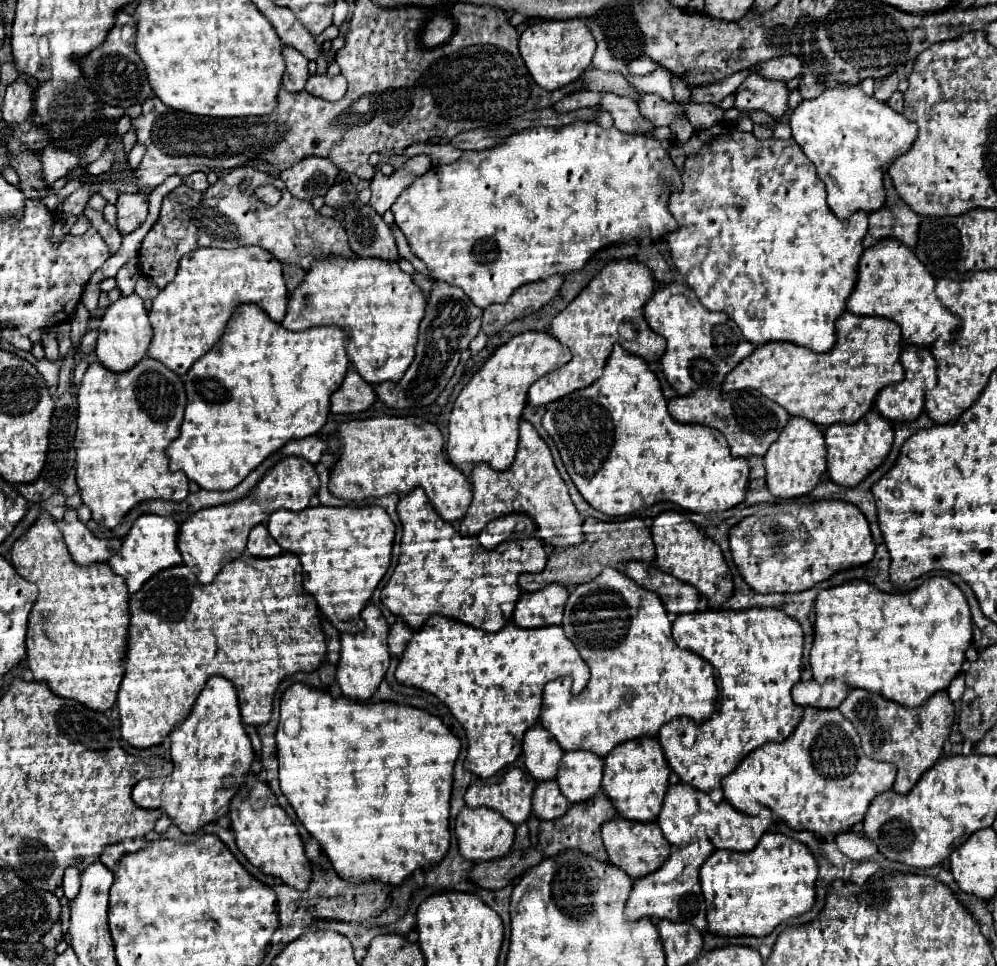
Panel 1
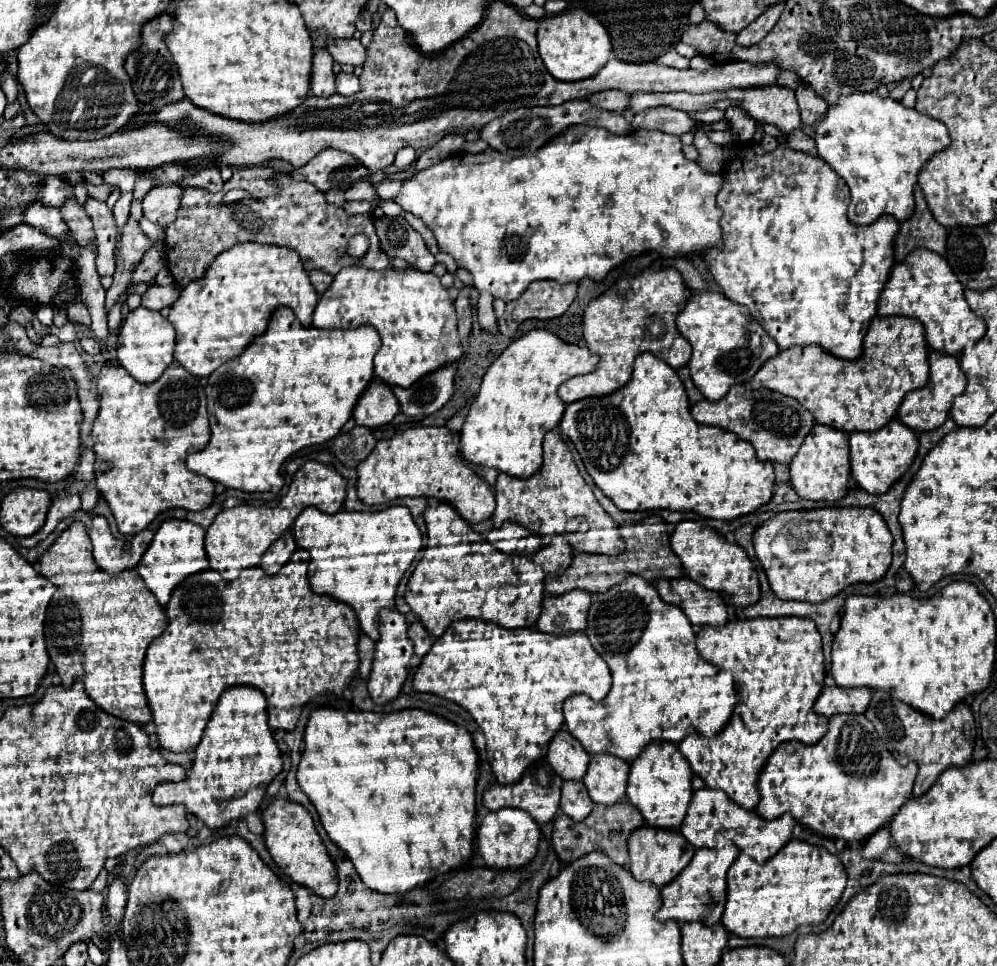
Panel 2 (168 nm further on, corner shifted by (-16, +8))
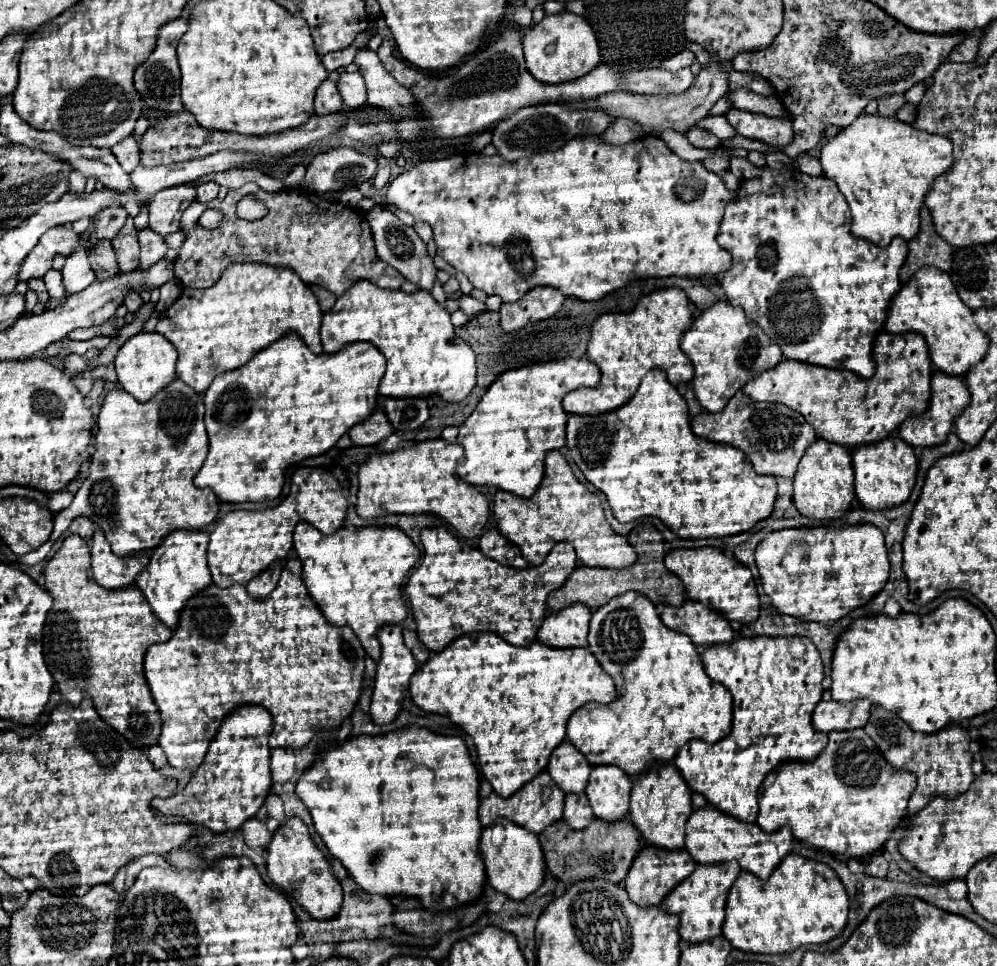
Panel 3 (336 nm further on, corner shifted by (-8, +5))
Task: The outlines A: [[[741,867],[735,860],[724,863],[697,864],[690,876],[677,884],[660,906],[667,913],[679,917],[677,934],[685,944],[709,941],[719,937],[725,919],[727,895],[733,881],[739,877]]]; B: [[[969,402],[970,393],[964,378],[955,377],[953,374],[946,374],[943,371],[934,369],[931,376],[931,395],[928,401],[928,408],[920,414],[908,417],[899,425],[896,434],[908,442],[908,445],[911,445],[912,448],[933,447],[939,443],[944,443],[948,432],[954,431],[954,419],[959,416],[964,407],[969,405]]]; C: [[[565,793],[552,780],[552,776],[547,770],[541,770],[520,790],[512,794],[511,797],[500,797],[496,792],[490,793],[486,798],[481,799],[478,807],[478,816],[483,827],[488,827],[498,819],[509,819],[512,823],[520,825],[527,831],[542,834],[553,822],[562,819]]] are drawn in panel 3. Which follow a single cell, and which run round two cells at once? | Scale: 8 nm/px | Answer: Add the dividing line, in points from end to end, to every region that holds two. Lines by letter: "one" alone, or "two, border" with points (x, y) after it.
A: one
B: one
C: one

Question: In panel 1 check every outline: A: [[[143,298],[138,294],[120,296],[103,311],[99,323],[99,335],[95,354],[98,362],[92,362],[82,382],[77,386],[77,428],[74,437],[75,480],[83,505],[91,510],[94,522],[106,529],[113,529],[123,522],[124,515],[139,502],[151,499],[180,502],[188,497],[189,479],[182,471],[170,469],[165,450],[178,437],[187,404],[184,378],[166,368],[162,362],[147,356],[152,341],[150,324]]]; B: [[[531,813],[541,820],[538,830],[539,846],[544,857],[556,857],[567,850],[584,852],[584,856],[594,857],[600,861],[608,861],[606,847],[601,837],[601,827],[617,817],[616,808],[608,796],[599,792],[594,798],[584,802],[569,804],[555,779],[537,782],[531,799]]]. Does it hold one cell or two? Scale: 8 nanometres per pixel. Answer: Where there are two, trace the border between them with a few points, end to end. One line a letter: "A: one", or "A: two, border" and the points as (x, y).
A: two, border (146, 355), (127, 369), (119, 371), (109, 369), (99, 360)
B: two, border (569, 804), (558, 817), (541, 820)

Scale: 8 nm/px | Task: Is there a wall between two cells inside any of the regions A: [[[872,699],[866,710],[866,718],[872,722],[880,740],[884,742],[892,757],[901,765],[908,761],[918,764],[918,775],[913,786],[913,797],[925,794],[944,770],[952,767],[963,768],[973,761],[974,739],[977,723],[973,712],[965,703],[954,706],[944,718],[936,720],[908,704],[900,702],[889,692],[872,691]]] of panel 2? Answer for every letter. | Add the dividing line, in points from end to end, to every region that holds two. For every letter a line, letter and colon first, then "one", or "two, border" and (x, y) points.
A: one

